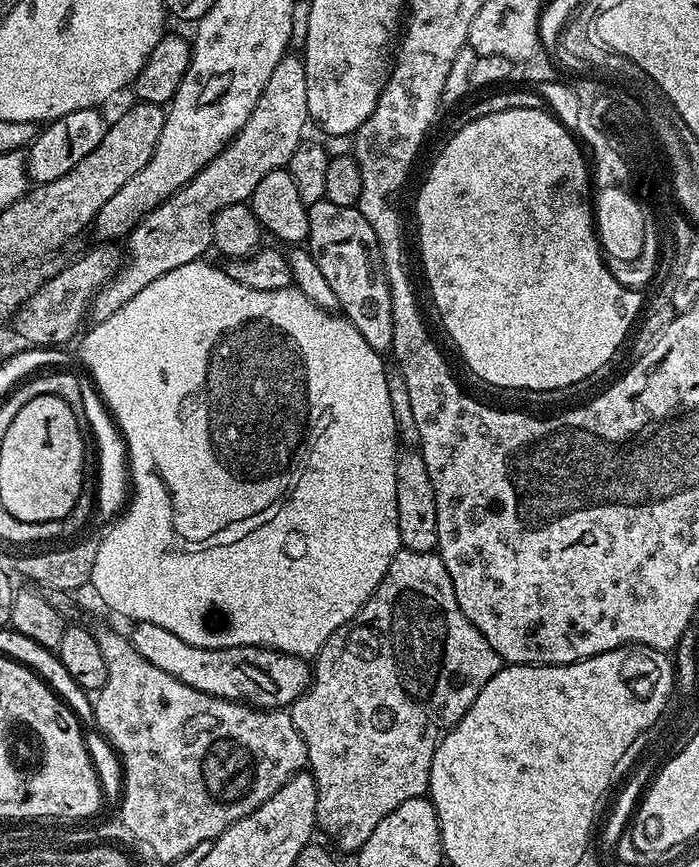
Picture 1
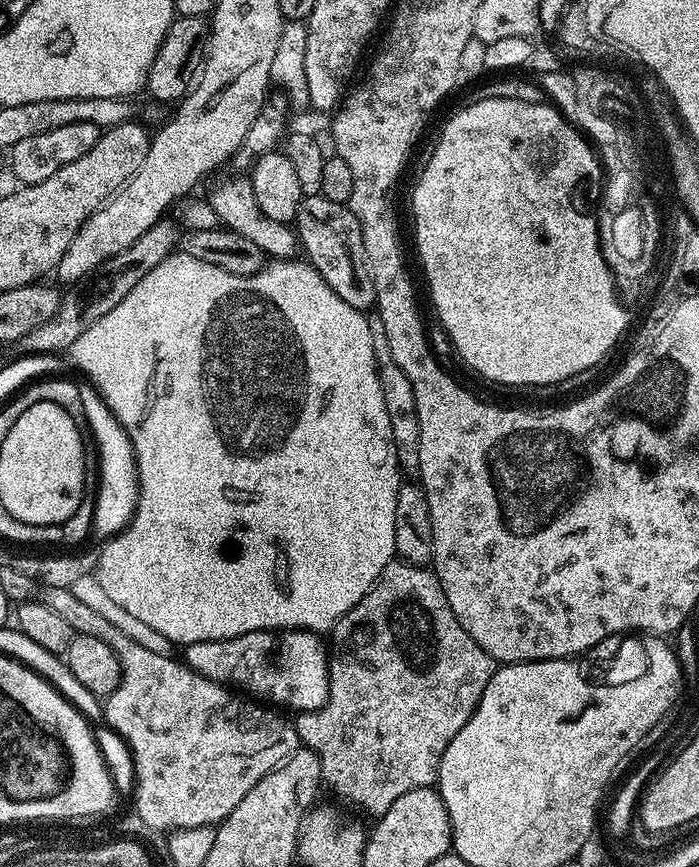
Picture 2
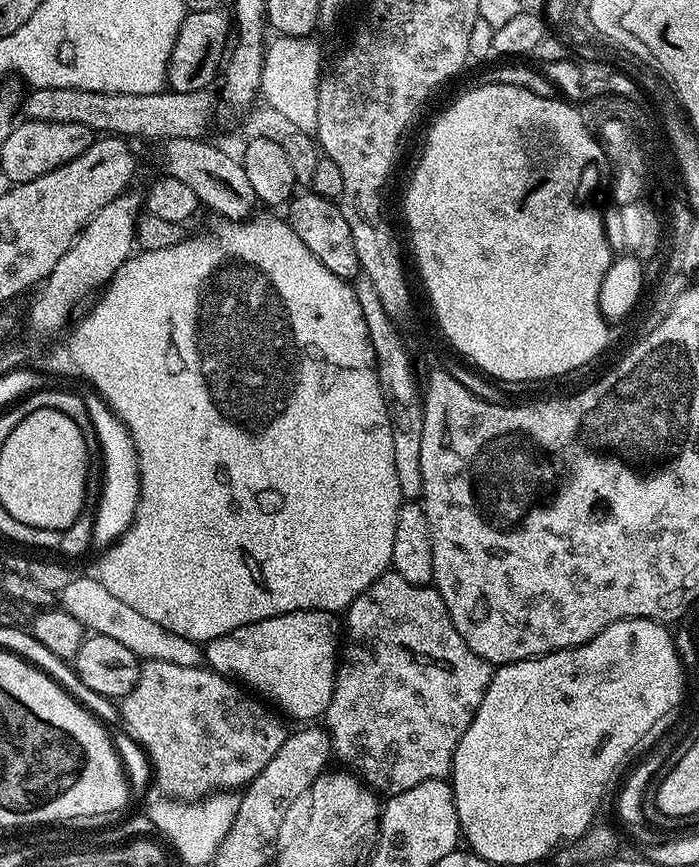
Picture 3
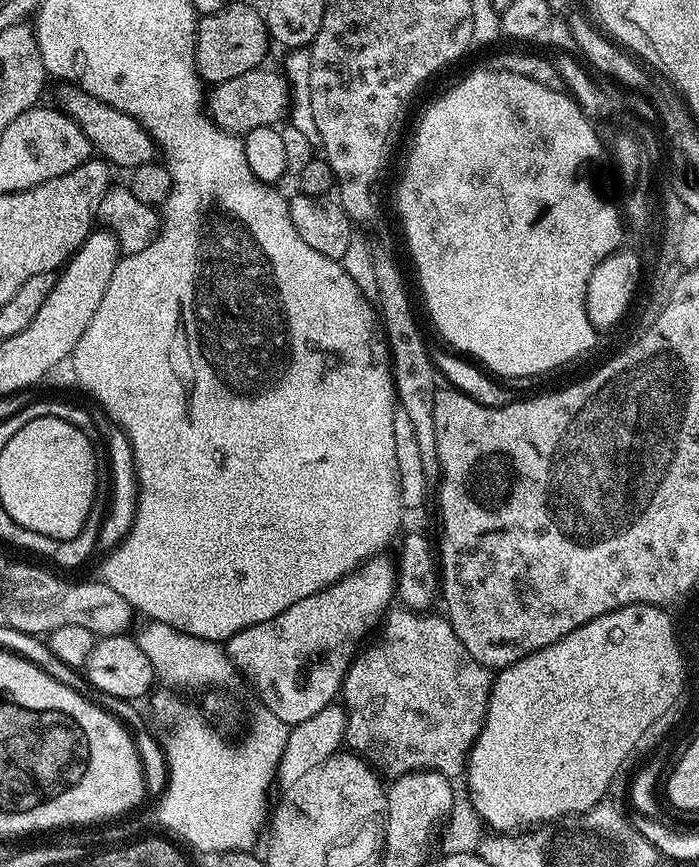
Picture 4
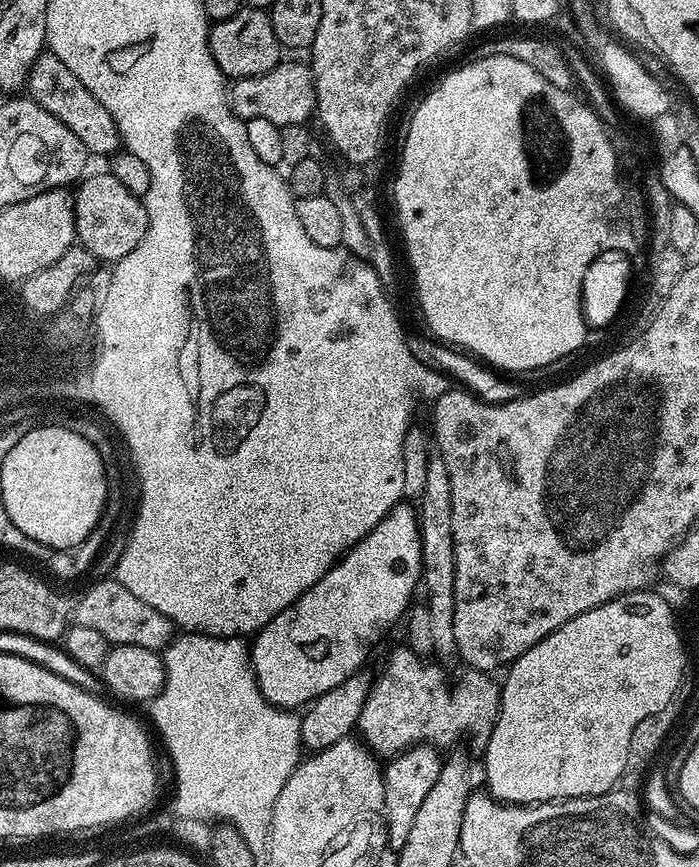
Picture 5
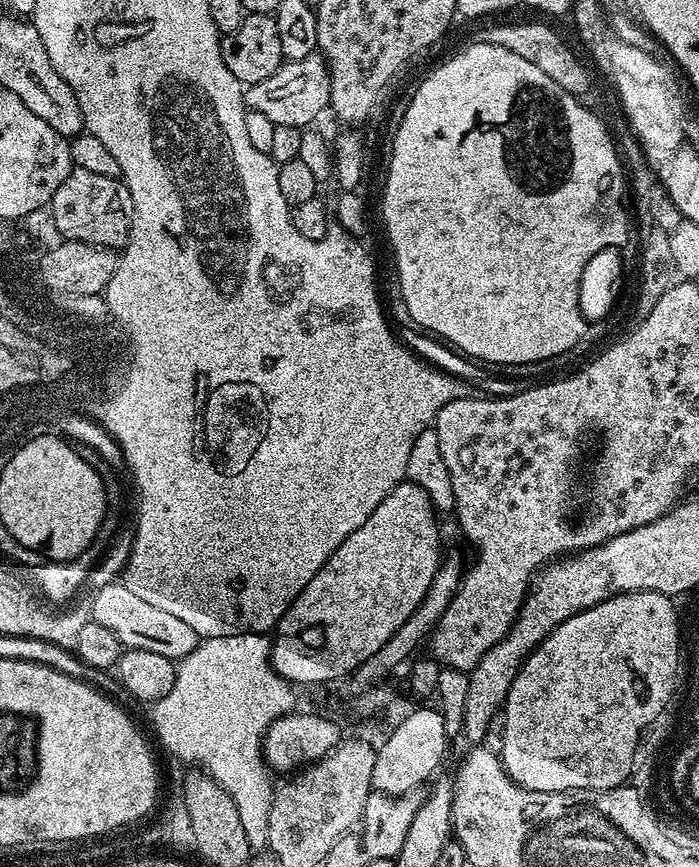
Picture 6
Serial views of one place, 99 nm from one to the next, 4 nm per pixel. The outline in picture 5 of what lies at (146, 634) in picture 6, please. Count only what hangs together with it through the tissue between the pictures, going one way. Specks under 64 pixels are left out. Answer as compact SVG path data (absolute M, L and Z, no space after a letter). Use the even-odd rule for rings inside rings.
M100 578L97 581L74 604L75 623L90 626L90 630L98 630L98 634L102 634L102 638L106 638L112 646L146 646L146 650L155 652L167 648L174 639L174 625L170 618L166 618L166 614L158 614L154 606L146 606L142 598L130 594L130 590L126 590L126 586L119 584L115 578Z

